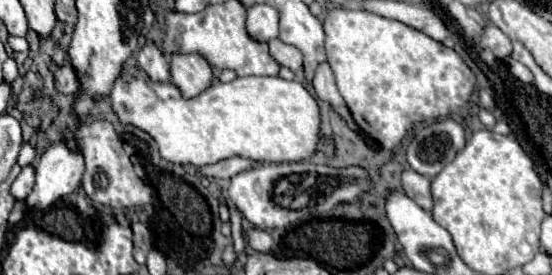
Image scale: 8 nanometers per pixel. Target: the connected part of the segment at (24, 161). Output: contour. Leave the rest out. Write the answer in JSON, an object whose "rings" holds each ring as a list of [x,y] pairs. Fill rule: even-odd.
{"rings":[[[23,143],[21,151],[19,151],[19,157],[17,157],[17,163],[21,167],[25,167],[25,165],[31,165],[33,161],[35,161],[35,149],[29,143]]]}

